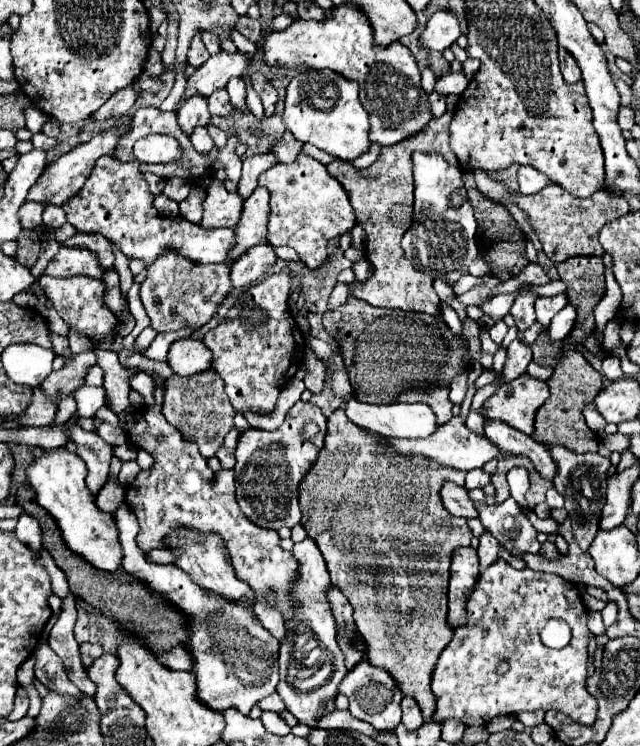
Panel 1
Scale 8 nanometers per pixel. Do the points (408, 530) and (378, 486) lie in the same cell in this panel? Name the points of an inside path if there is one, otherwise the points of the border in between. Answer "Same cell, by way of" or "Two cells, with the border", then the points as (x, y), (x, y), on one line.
Same cell, by way of (406, 529)

